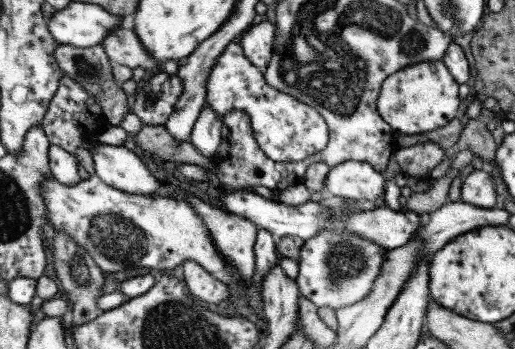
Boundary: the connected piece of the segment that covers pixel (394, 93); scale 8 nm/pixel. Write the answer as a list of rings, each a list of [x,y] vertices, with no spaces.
[[[441,60],[422,61],[390,74],[376,98],[376,110],[396,133],[408,135],[430,132],[459,115],[463,105],[458,97],[458,84]]]

